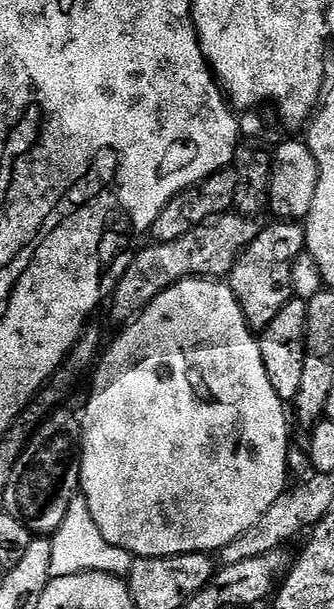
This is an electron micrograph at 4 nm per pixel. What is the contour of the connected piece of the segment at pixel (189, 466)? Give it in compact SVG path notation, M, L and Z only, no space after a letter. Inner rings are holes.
M186 278L186 279L183 279L183 280L180 280L180 282L178 282L178 283L177 283L177 284L172 284L172 285L171 285L171 287L170 287L170 288L169 288L169 289L167 289L167 290L166 290L166 291L165 291L165 292L164 292L164 293L163 293L163 294L159 294L159 298L155 298L155 299L154 299L154 300L153 300L153 301L151 301L151 303L149 303L149 304L148 304L148 306L147 306L147 307L146 307L146 308L144 308L144 310L142 310L142 311L141 311L141 313L140 313L140 314L139 314L139 315L138 315L138 316L137 316L137 317L136 317L136 319L134 319L134 320L133 320L133 321L132 321L132 322L129 322L129 323L126 323L126 324L125 324L125 325L124 325L124 327L122 327L122 328L125 328L125 329L123 329L123 330L122 330L122 332L121 332L121 333L119 333L119 334L118 334L118 336L117 336L117 337L115 337L115 338L114 338L114 340L113 340L113 345L111 345L111 346L110 346L110 348L109 348L109 345L108 345L108 347L106 347L106 348L105 348L105 349L104 349L104 352L103 352L103 355L102 355L102 356L101 356L101 357L100 357L100 360L99 360L99 367L98 367L98 368L97 368L97 369L96 369L96 372L95 372L95 380L96 380L96 376L97 376L97 389L95 389L95 390L94 390L94 392L93 392L93 397L91 397L91 398L90 398L90 400L89 400L89 417L88 417L88 416L87 416L87 415L86 415L86 416L85 416L85 417L84 417L84 420L83 420L83 476L84 476L84 479L85 479L85 480L86 480L86 481L88 481L88 483L89 483L89 480L90 480L90 482L91 482L91 483L93 483L93 488L94 488L94 490L95 490L95 491L97 491L97 498L96 498L96 496L95 496L95 500L96 500L96 503L97 503L97 504L98 504L98 505L99 505L99 508L100 508L100 504L99 504L99 503L101 503L101 508L102 508L102 510L103 510L103 511L105 511L105 516L106 516L106 518L107 518L107 519L109 519L109 520L110 520L110 522L111 522L111 523L113 523L113 524L114 524L114 526L115 526L115 527L117 527L117 528L118 528L118 530L119 530L119 531L121 531L121 532L122 532L122 534L123 534L123 535L125 535L125 536L126 536L126 538L127 538L127 539L129 539L129 540L130 540L130 542L129 542L129 541L128 541L128 543L129 543L129 544L130 544L130 545L132 545L132 547L133 547L133 548L134 548L134 549L137 549L137 548L146 548L146 550L147 550L147 551L146 551L146 553L149 553L149 554L158 554L158 555L160 555L160 556L174 556L174 555L175 555L175 554L177 554L177 553L179 553L179 552L208 552L208 553L210 553L210 554L213 554L213 553L216 553L216 551L215 551L215 550L216 550L216 548L218 548L218 550L224 550L224 549L226 549L226 548L228 548L228 547L229 547L229 544L230 544L230 543L231 543L231 542L235 542L235 538L239 538L239 534L247 534L247 530L251 530L251 526L255 526L255 522L259 522L259 518L263 518L263 514L267 514L267 510L268 510L268 509L269 509L269 508L270 508L270 507L271 507L271 505L272 505L272 504L273 504L273 503L275 503L275 502L276 502L276 500L278 500L278 499L279 499L279 497L280 497L280 496L282 496L282 494L284 494L284 492L285 492L285 491L287 491L287 485L288 485L288 484L289 484L289 483L290 483L290 481L289 481L289 482L288 482L288 480L289 480L289 416L288 416L288 414L287 414L287 413L285 413L285 408L287 408L287 404L286 404L286 401L284 401L284 400L283 400L283 398L282 398L282 397L281 397L281 395L280 395L280 394L279 394L279 393L278 393L278 392L277 392L277 390L276 390L276 388L275 388L275 386L273 386L273 385L272 385L272 382L271 382L271 381L270 381L270 380L269 380L269 376L268 376L268 374L267 374L267 372L266 372L266 370L265 370L265 364L264 364L264 356L263 356L263 354L262 354L262 353L261 353L261 347L262 347L262 345L261 345L261 344L260 344L260 343L256 343L256 344L255 344L255 343L253 343L253 342L252 342L252 340L253 340L253 336L252 336L252 334L251 334L251 333L249 333L249 331L251 331L251 325L250 325L250 323L249 323L249 321L248 321L248 319L247 319L247 315L246 315L246 313L245 313L245 311L244 311L244 309L243 309L243 304L242 304L242 301L241 301L241 300L240 300L240 299L239 299L239 296L238 296L238 293L237 293L237 292L236 292L236 291L235 291L235 288L234 288L234 285L233 285L233 284L232 284L232 283L229 283L229 284L230 284L230 285L229 285L229 284L224 284L224 282L223 282L223 281L221 281L221 280L224 280L224 279L221 279L221 278Z

